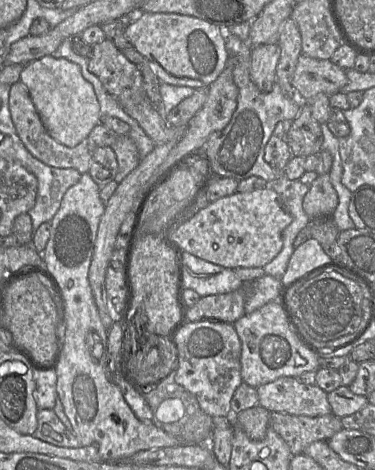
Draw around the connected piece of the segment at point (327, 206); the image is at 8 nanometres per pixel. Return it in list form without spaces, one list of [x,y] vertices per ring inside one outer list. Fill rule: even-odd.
[[[329,173],[318,175],[303,199],[303,209],[308,217],[332,216],[338,205],[338,195],[330,182]]]

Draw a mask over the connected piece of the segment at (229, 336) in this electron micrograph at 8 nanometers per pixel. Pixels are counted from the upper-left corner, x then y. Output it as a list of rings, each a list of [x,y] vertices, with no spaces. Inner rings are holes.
[[[219,321],[188,322],[174,338],[177,347],[177,384],[192,393],[200,408],[212,417],[232,416],[231,400],[243,383],[241,377],[241,341],[231,323]]]

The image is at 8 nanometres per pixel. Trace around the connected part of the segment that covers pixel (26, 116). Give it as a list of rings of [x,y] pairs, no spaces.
[[[21,81],[11,85],[9,110],[18,136],[35,158],[52,167],[73,168],[81,174],[89,172],[92,155],[97,145],[89,138],[85,138],[77,146],[70,148],[53,139],[42,123],[27,87]]]

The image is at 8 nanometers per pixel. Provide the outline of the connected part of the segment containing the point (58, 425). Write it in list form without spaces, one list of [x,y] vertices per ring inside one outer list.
[[[39,409],[37,422],[36,432],[33,434],[37,439],[59,447],[82,447],[81,442],[68,431],[53,409]]]

